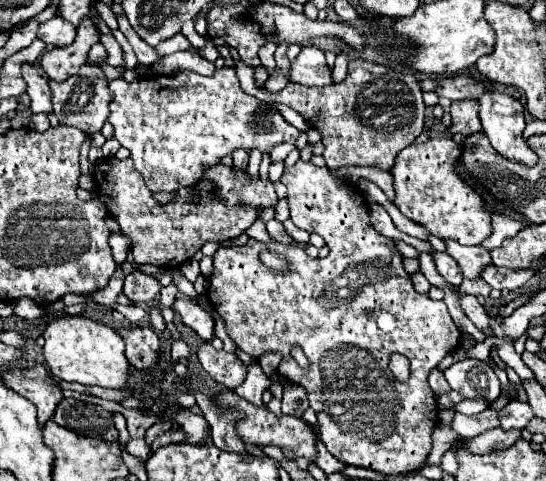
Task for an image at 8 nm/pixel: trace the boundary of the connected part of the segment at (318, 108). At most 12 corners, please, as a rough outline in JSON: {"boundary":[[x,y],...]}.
{"boundary":[[353,58],[343,82],[247,94],[297,110],[328,168],[389,172],[423,132],[409,72]]}

